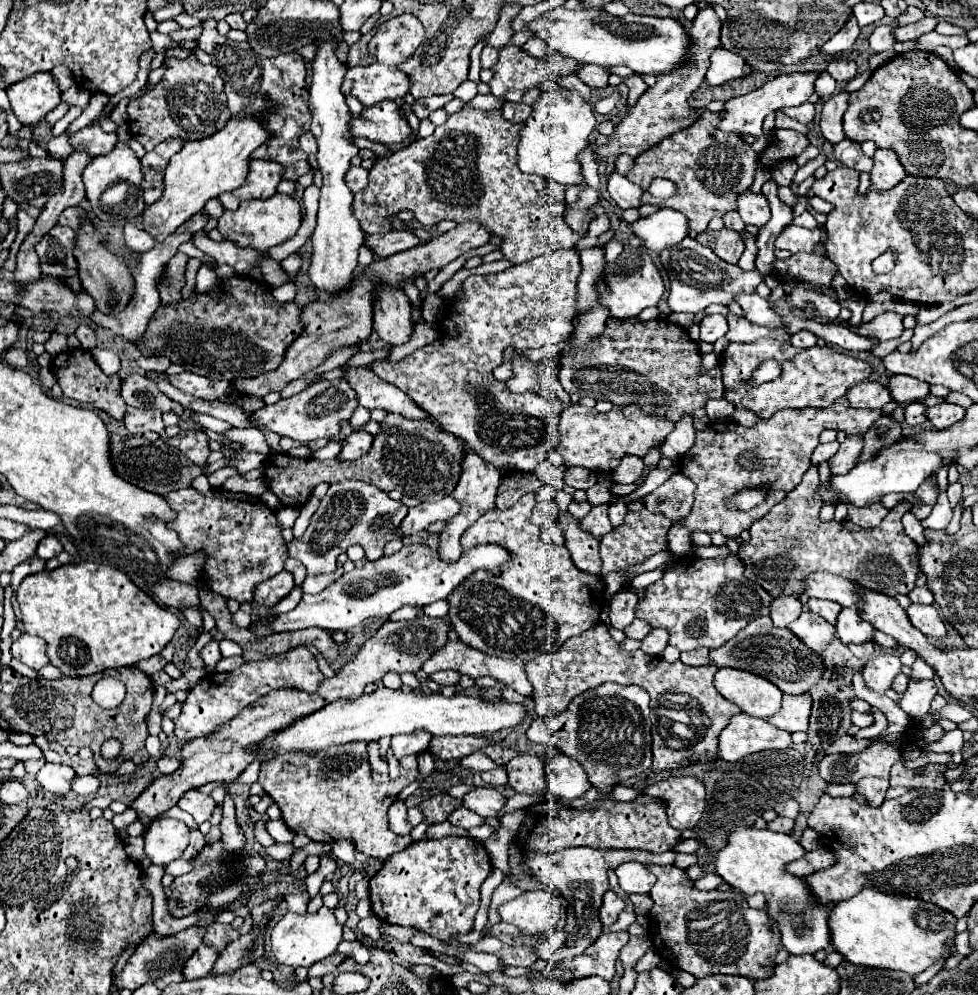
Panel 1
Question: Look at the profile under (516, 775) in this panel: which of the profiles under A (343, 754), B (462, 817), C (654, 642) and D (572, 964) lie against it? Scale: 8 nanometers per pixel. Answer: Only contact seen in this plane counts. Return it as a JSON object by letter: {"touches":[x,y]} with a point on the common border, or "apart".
{"A":"apart","B":"apart","C":"apart","D":"apart"}

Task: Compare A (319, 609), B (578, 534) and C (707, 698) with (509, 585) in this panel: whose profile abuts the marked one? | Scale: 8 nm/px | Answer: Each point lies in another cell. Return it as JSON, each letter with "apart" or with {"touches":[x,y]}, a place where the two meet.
{"A":{"touches":[485,569]},"B":{"touches":[577,565]},"C":{"touches":[562,644]}}

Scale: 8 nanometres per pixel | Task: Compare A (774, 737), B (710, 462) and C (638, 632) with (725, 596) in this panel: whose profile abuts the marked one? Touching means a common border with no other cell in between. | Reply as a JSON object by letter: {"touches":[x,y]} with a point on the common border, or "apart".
{"A":"apart","B":{"touches":[683,555]},"C":{"touches":[646,621]}}

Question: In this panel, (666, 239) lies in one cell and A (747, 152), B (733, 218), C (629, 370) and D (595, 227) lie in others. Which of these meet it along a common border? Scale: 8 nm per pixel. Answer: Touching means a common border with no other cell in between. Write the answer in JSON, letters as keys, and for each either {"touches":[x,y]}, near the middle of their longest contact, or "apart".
{"A":{"touches":[679,212]},"B":"apart","C":"apart","D":"apart"}

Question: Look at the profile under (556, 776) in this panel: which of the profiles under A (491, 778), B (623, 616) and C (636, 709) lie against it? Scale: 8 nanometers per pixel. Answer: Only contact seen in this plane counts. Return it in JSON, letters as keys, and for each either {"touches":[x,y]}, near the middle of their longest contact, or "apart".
{"A":"apart","B":"apart","C":{"touches":[581,766]}}

